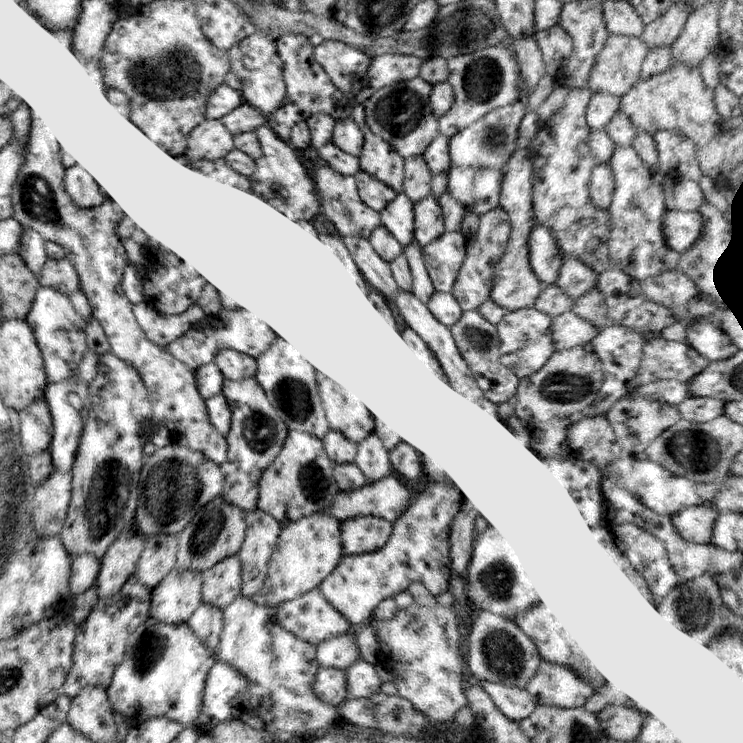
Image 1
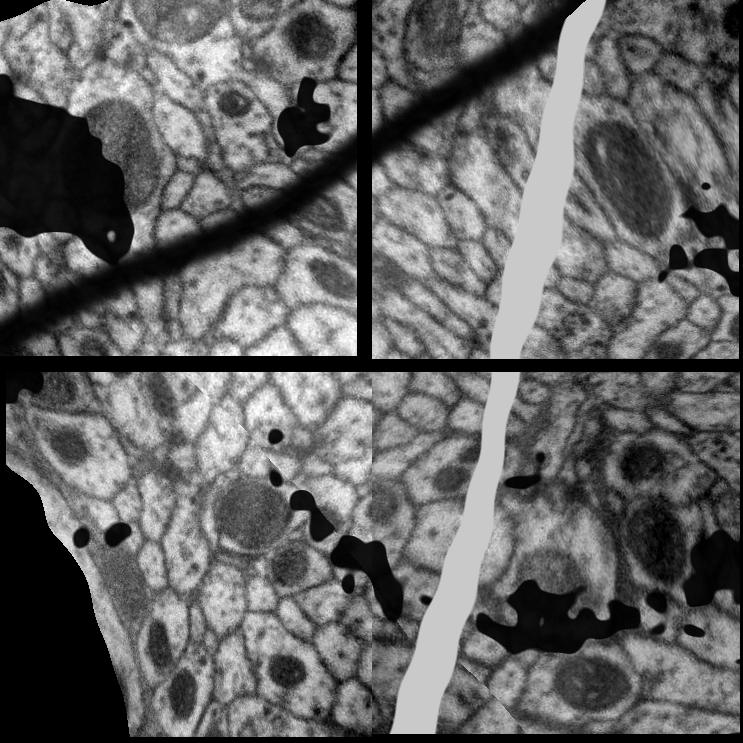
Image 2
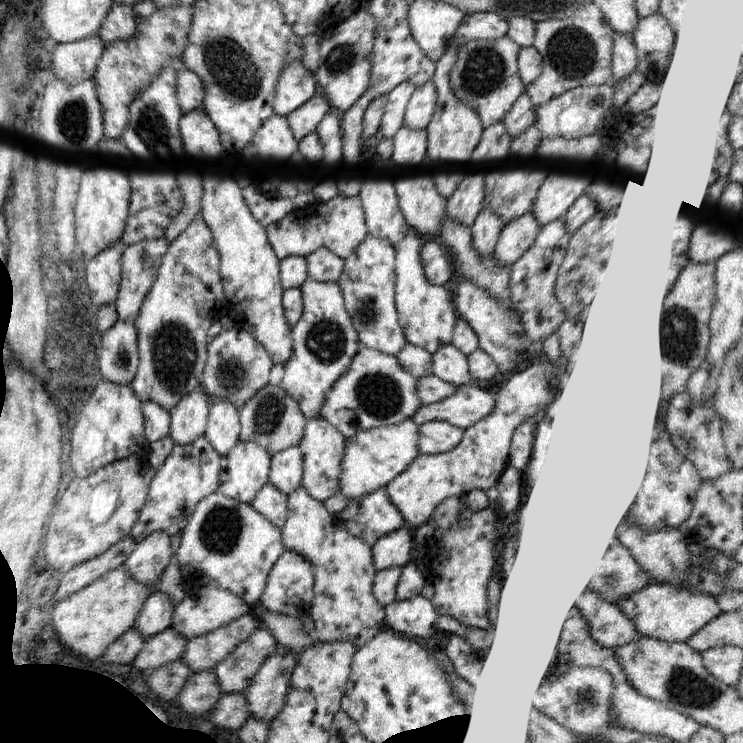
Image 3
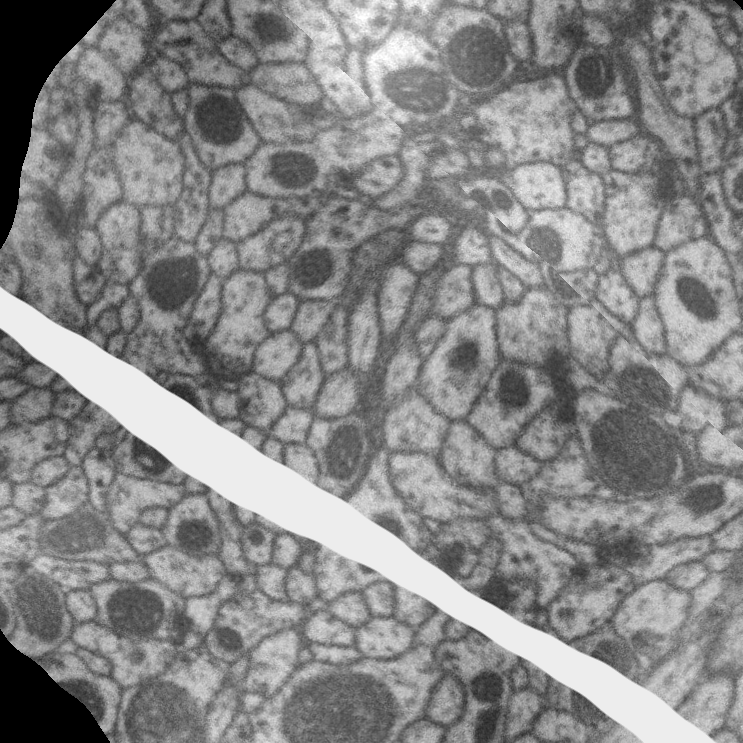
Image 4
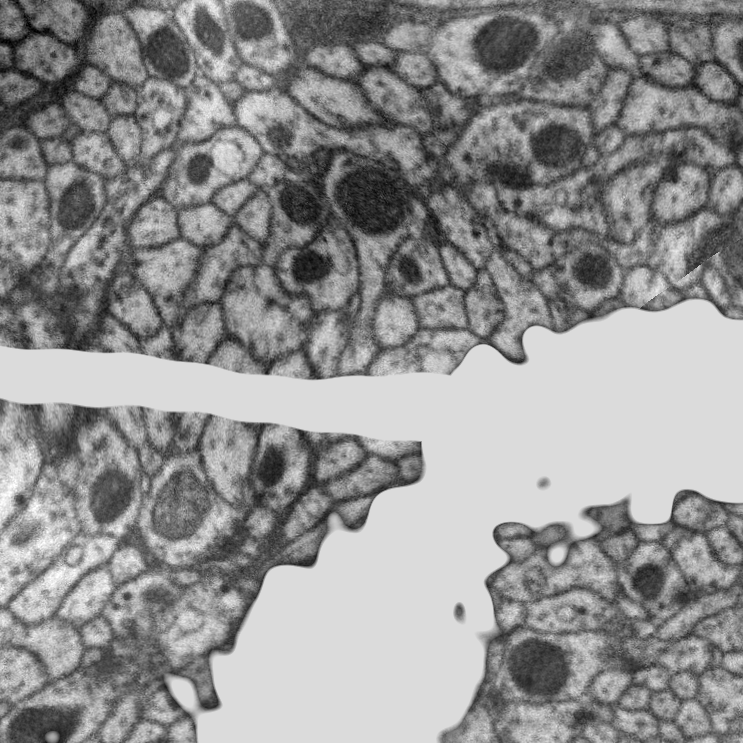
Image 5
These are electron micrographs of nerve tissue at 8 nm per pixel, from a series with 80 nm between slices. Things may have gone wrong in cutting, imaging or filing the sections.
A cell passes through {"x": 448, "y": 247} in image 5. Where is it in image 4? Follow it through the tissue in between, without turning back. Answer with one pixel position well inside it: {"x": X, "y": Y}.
{"x": 516, "y": 467}

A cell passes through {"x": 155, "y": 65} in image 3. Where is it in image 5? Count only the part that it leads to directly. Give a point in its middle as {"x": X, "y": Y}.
{"x": 672, "y": 69}

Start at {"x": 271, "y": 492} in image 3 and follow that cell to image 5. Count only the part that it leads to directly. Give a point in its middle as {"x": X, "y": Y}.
{"x": 205, "y": 223}

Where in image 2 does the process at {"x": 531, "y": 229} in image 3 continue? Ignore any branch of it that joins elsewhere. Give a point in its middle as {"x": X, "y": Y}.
{"x": 477, "y": 258}

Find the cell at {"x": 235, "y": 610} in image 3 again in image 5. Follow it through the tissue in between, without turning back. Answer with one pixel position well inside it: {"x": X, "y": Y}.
{"x": 123, "y": 132}

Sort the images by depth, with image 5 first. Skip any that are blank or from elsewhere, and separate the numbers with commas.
5, 2, 4, 1, 3

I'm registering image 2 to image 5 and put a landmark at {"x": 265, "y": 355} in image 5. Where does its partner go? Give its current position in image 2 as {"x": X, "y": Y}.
{"x": 405, "y": 517}

